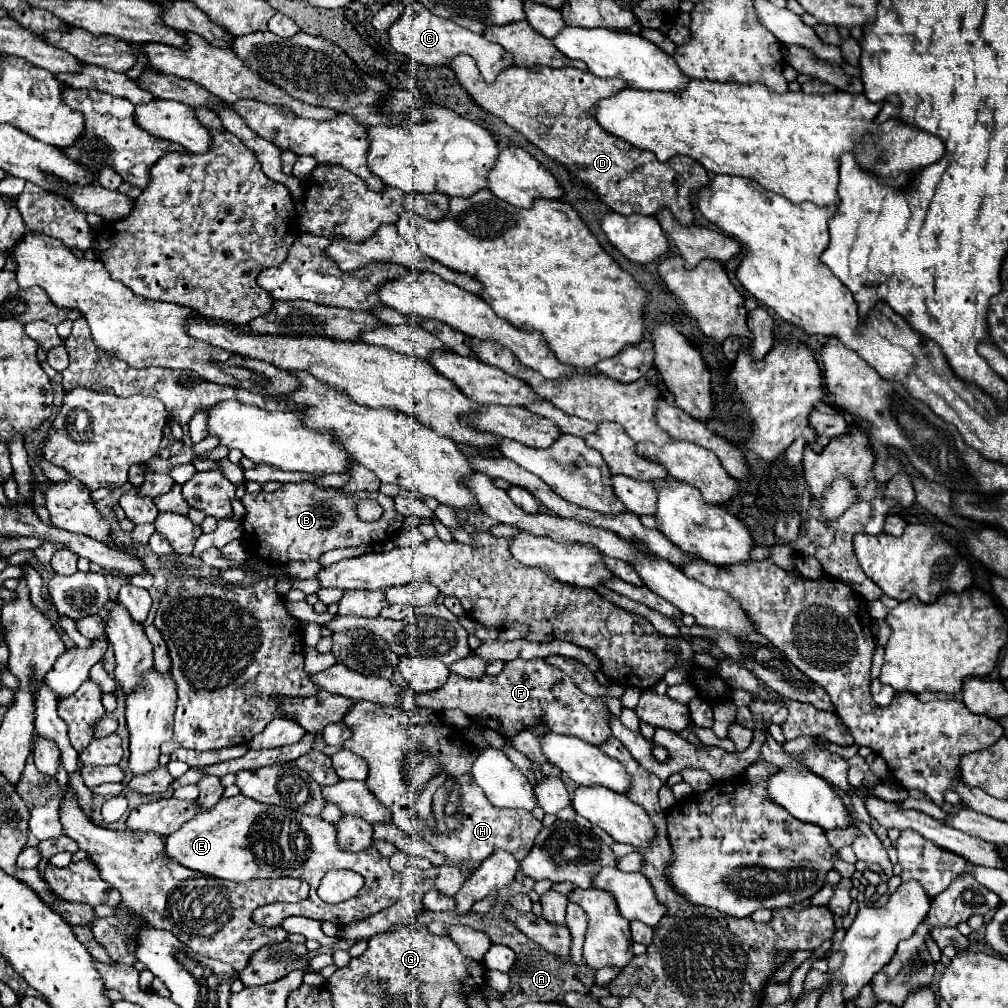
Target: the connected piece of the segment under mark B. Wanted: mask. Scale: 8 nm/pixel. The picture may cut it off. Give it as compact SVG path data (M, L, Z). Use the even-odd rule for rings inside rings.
M314 482L284 484L276 492L244 494L242 504L246 513L242 528L246 548L258 558L288 564L292 560L318 560L320 554L334 548L392 540L404 522L404 516L396 510L394 500L390 496L384 496L382 492L370 492L370 498L382 506L384 514L376 522L364 522L356 514L360 496L360 492L344 494L340 488L322 488Z

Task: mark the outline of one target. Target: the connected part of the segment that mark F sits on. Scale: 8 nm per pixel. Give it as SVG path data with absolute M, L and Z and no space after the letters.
M544 658L532 660L510 660L504 664L502 674L498 676L482 676L476 680L450 674L446 684L438 688L438 692L414 692L410 686L400 692L400 708L411 712L416 706L430 710L446 710L460 708L468 714L476 724L492 728L502 736L512 736L514 732L522 732L530 726L542 724L550 732L578 736L584 742L600 746L612 732L606 722L608 708L602 698L586 696L566 672L546 664Z

